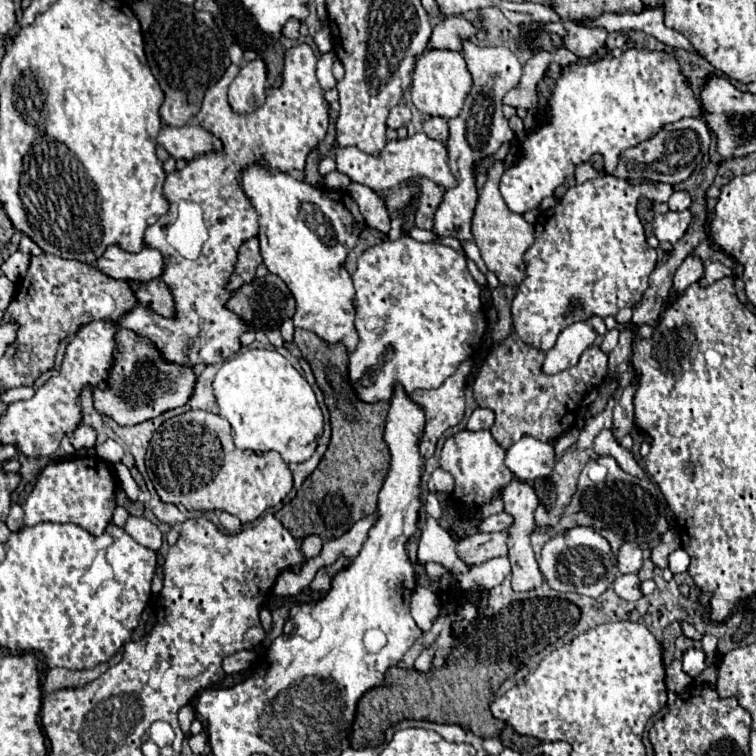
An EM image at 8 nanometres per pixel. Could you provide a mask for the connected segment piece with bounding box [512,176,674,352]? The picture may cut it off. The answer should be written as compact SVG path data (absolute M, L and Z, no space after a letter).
M600 176L586 180L584 184L570 186L562 200L546 212L542 222L536 222L536 240L524 254L526 278L518 286L512 302L514 332L522 342L538 350L548 352L556 344L556 336L574 322L590 320L594 314L600 318L616 316L620 308L634 308L644 290L648 288L648 276L656 266L656 250L646 244L644 228L636 216L638 198L646 196L654 202L666 202L672 194L670 184L628 184L616 176Z

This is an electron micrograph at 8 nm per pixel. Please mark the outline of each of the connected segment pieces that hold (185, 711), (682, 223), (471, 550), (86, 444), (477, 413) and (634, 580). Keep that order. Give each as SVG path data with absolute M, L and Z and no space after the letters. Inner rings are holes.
M186 704L186 706L182 706L182 708L178 710L178 720L180 720L180 728L182 728L184 734L188 734L190 722L192 722L194 718L196 718L196 710L194 710L192 704Z
M682 210L682 212L666 212L666 214L660 214L654 218L654 234L660 242L670 242L670 244L676 244L686 228L690 226L690 220L692 220L692 214L690 210Z
M494 532L494 534L474 534L462 538L456 546L458 556L468 564L476 566L492 556L506 556L508 554L508 532Z
M78 426L72 434L70 434L70 444L74 446L74 450L90 450L94 448L96 442L96 432L90 426Z
M476 408L468 420L468 430L484 430L492 428L494 412L490 408Z
M624 574L618 576L614 582L614 592L622 598L622 600L640 600L642 598L642 590L640 590L640 578L636 574Z

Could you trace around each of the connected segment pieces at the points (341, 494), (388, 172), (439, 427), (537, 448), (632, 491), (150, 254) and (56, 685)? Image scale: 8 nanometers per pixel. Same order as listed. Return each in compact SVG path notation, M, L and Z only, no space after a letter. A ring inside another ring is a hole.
M342 344L324 346L324 348L326 350L318 350L316 354L318 362L312 366L312 370L314 370L318 386L324 392L326 406L330 410L332 440L318 468L310 474L302 490L298 490L298 496L290 502L292 516L276 516L276 518L296 538L316 534L322 540L332 540L336 536L342 536L360 518L376 514L378 492L390 468L390 452L384 442L384 422L386 422L390 404L388 402L374 402L374 404L360 402L356 394L352 392L348 376L346 376L346 370L348 370L346 348ZM326 358L328 360L334 358L338 360L338 364L324 362Z
M424 132L408 136L404 140L390 140L378 158L368 156L368 154L360 152L358 148L338 148L338 146L334 150L334 158L338 162L340 172L348 174L352 182L370 186L374 192L392 188L392 186L408 180L408 178L414 178L414 176L426 176L446 190L456 186L456 178L450 172L450 164L448 164L446 144L440 140L428 138Z
M466 360L460 368L444 380L442 386L434 390L416 390L412 398L426 412L426 428L420 440L420 452L430 458L436 450L438 438L452 426L456 426L464 416L464 384L470 374L472 362Z
M522 436L506 452L506 466L524 482L546 478L554 470L554 448L534 436Z
M600 456L596 464L602 464L606 468L604 480L592 482L586 466L578 478L578 488L570 504L564 508L564 514L560 516L558 524L536 526L534 532L542 532L542 534L564 532L572 526L592 526L596 530L612 530L624 542L632 542L632 544L650 544L658 540L668 530L668 522L666 522L666 500L662 498L660 490L654 488L654 482L646 482L644 478L626 474L610 456Z
M108 248L104 256L94 264L106 276L116 280L156 280L164 272L164 256L156 248L144 248L136 254L124 252L122 248Z
M122 648L118 650L116 656L112 656L108 662L98 664L92 670L68 670L68 668L50 668L50 672L46 674L44 680L44 692L56 692L56 690L64 690L64 688L82 688L88 682L96 680L102 672L106 672L110 666L118 664L122 658Z

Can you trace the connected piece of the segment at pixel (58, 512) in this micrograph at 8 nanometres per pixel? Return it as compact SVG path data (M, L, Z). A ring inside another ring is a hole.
M82 456L62 462L48 464L38 482L28 496L24 508L24 522L26 526L36 526L42 522L74 522L94 536L100 536L104 528L112 522L112 510L116 506L116 478L110 470L110 464L100 456Z

